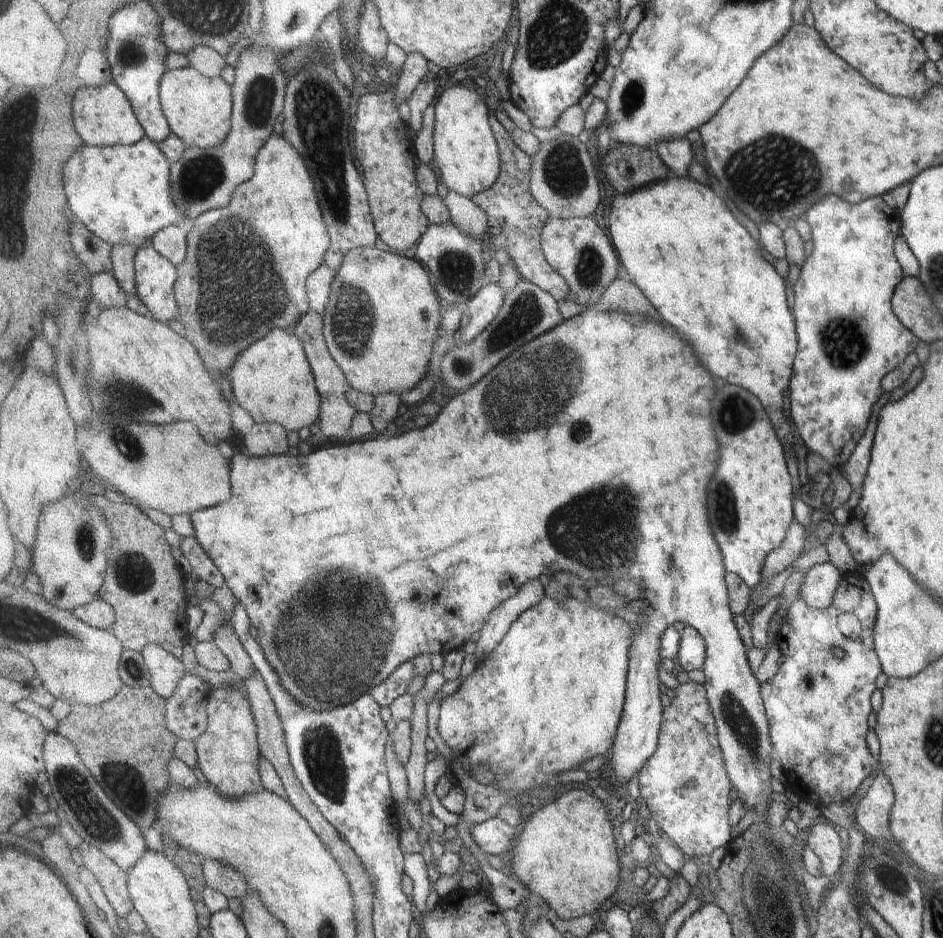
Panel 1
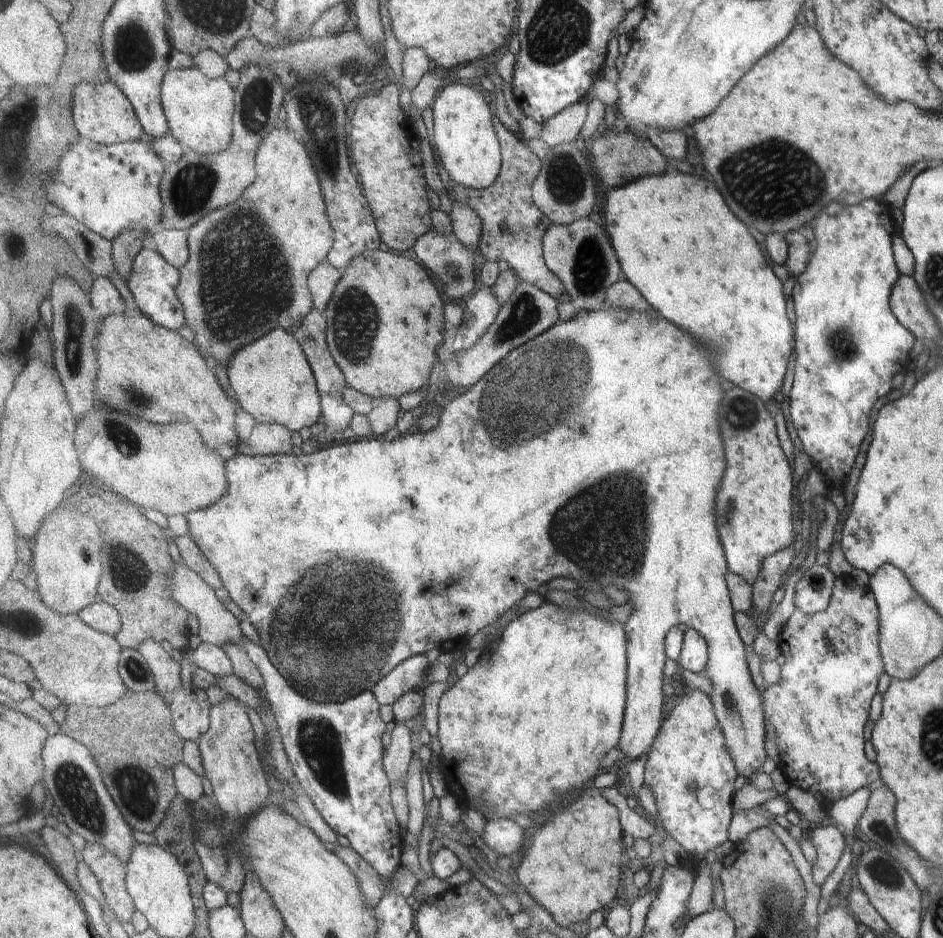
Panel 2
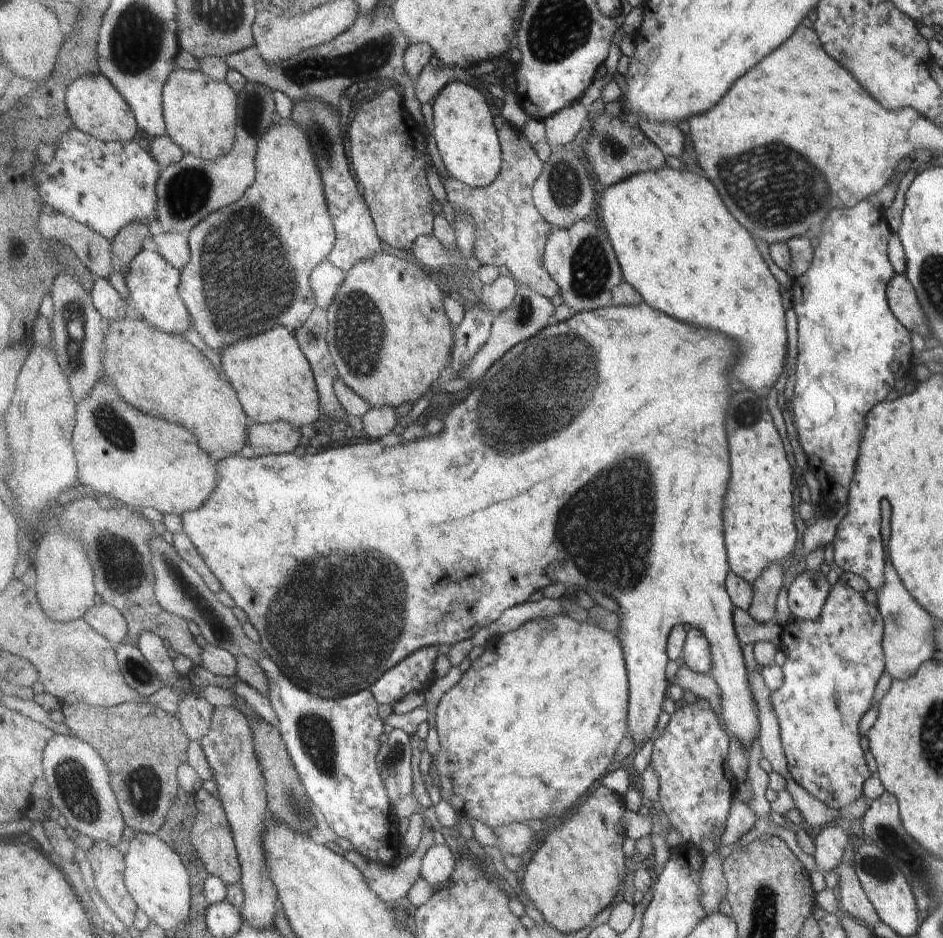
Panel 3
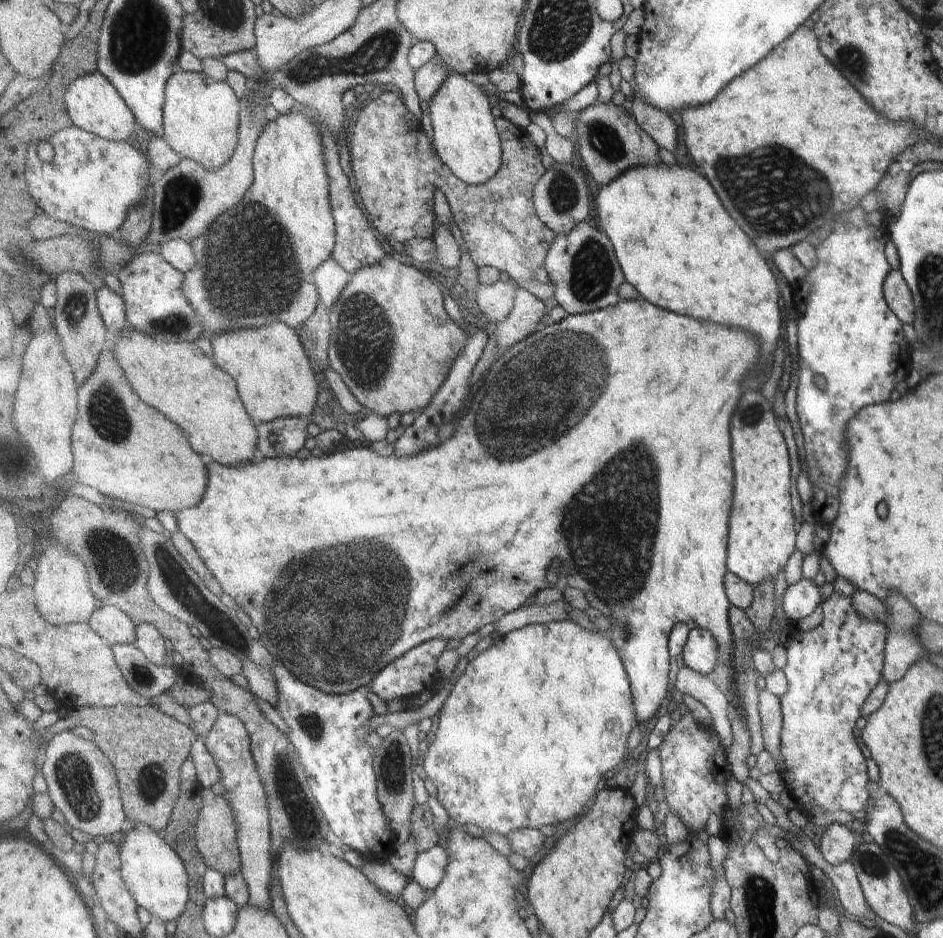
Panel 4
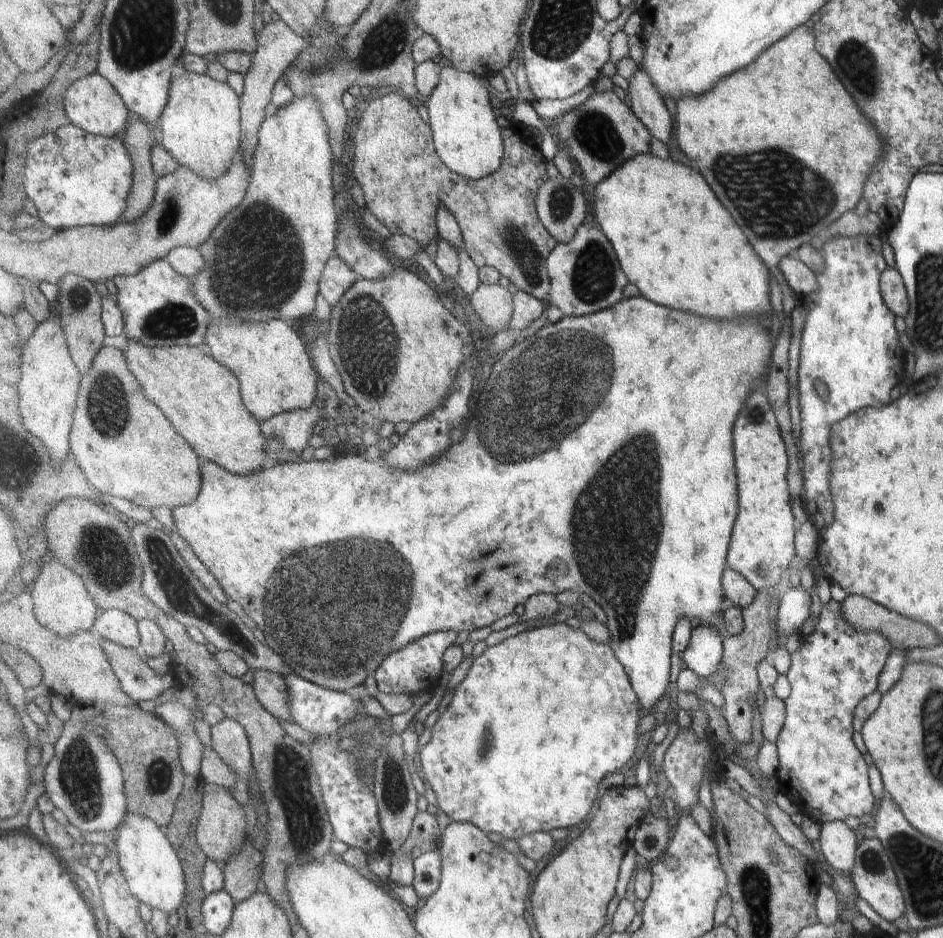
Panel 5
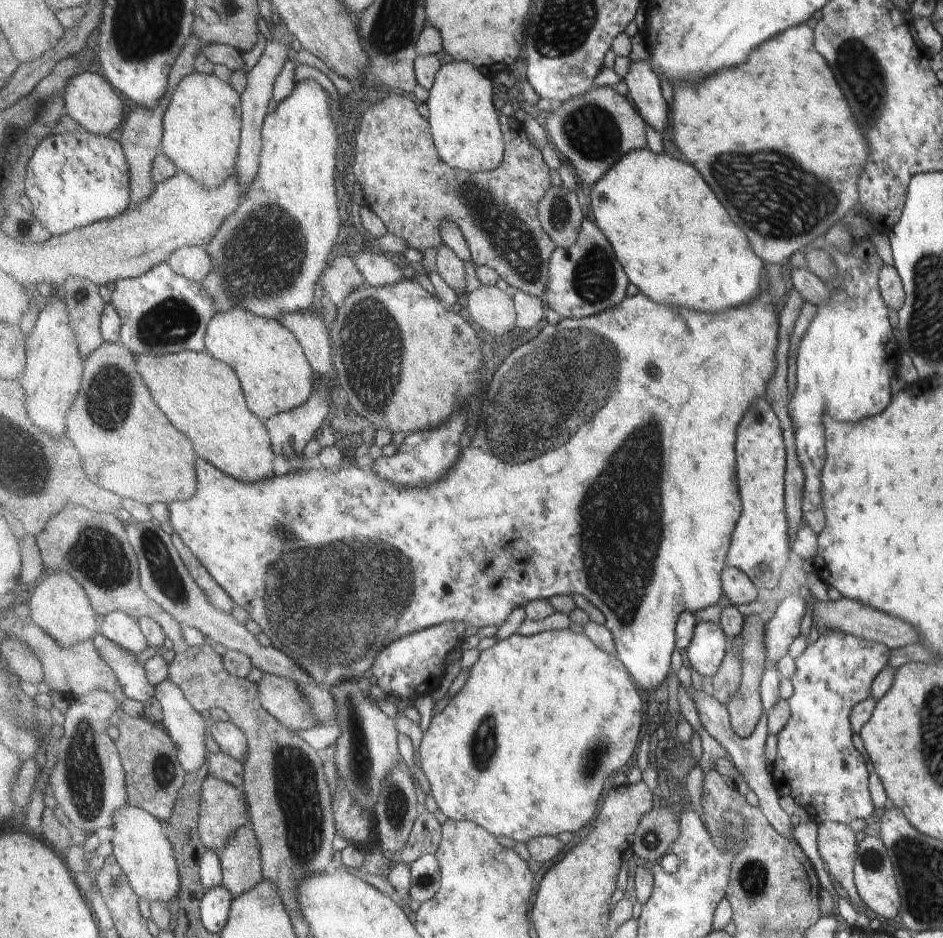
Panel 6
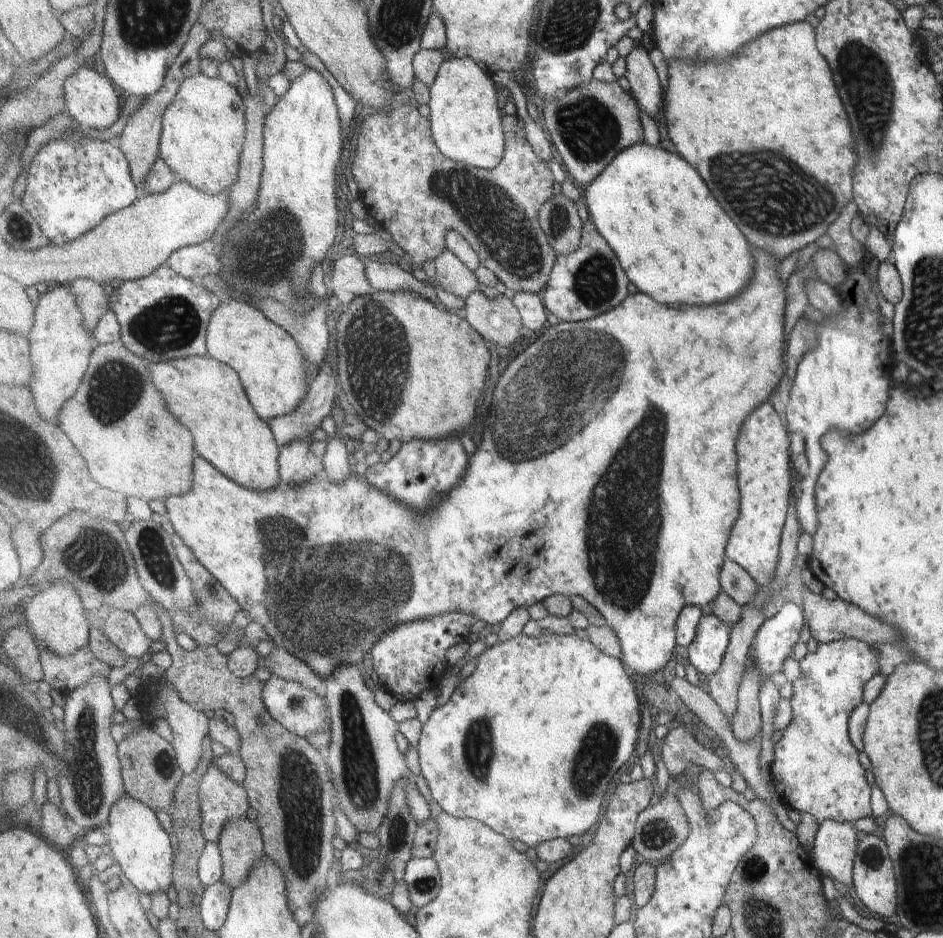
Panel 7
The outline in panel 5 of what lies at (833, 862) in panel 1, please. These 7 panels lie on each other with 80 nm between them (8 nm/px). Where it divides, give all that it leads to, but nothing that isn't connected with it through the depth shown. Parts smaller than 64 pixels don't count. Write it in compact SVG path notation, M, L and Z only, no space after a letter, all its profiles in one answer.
M843 821L824 822L818 841L825 864L840 875L849 875L857 846L853 831Z

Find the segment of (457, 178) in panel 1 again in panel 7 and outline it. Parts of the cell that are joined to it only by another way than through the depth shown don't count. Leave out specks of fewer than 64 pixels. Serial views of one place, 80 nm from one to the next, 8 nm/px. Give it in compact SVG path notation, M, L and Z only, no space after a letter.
M450 57L429 88L430 121L435 142L445 156L480 169L494 169L506 154L506 134L492 74L474 58Z

